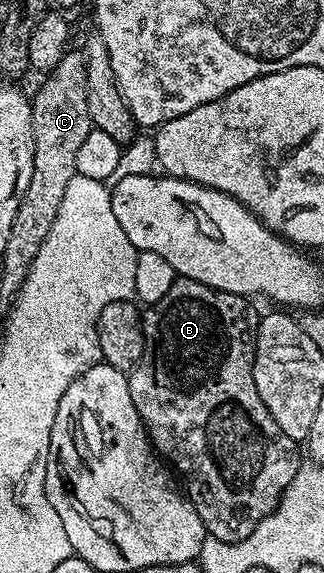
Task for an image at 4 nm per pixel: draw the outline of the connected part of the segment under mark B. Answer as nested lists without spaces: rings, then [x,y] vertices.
[[[175,278],[172,289],[145,308],[144,353],[128,375],[132,405],[136,405],[155,452],[186,478],[185,494],[200,513],[207,536],[225,543],[239,543],[249,537],[256,525],[276,510],[300,470],[299,444],[272,421],[268,405],[256,393],[254,346],[260,315],[250,303],[253,302],[247,296],[224,293],[200,285],[200,281]]]

